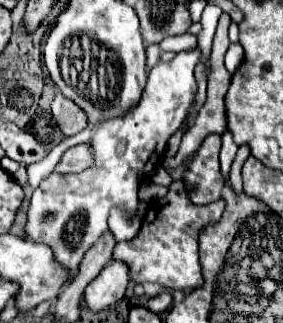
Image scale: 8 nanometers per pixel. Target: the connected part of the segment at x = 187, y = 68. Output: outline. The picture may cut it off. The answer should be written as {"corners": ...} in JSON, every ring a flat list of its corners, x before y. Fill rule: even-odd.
{"corners":[[196,48,176,54,168,64,158,62,148,74,138,106,126,116,106,120,96,128,90,140,94,166,80,174,52,174,34,190,26,218,26,238,50,246,54,258,72,276,78,272,86,250,108,232,108,216,114,206,122,208,128,216,136,214,138,186,146,180,146,174,162,164,170,136,180,128,192,106,196,94,194,66,198,60,200,50],[44,214,54,214,54,220,44,222]]}

